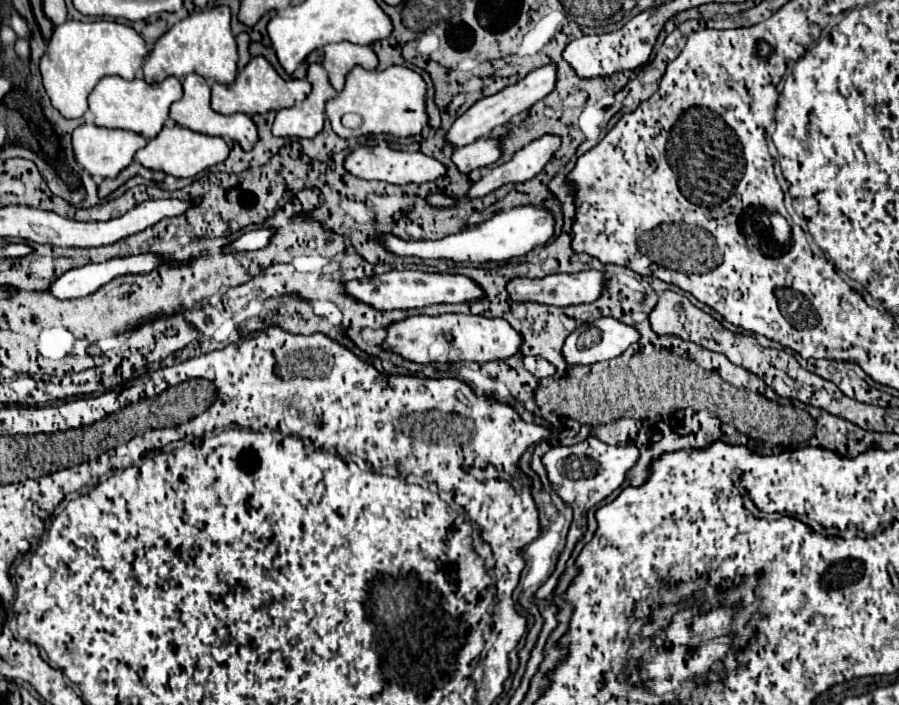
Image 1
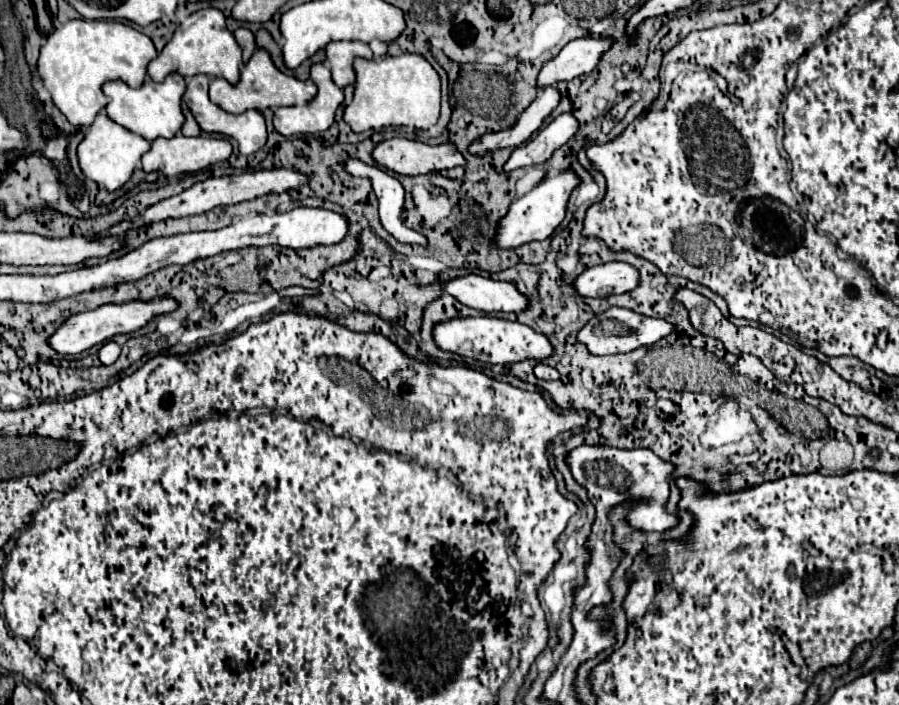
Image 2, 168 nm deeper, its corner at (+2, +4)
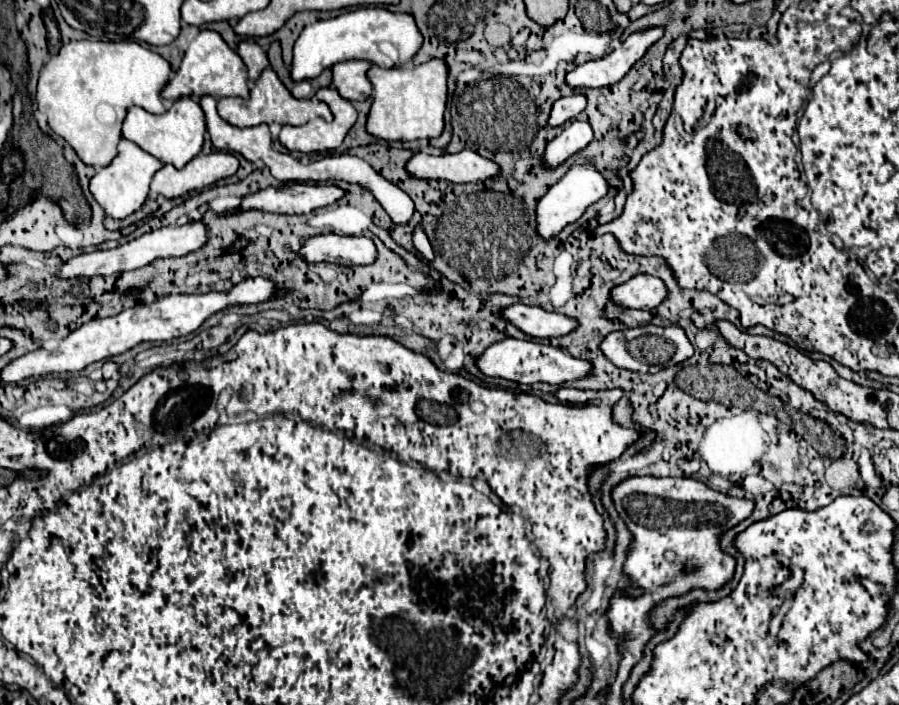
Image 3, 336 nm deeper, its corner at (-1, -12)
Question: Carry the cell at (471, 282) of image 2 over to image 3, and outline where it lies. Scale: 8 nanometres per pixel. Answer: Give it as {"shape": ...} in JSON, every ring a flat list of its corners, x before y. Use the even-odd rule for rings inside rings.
{"shape":[[513,304,503,310,503,318,533,338,559,338,571,334,579,324,559,312,547,312,541,306]]}

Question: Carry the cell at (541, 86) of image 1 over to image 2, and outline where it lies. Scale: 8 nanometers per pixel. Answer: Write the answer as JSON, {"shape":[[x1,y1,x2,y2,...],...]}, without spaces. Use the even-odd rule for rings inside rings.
{"shape":[[582,38,568,42,556,58,546,62,536,78,536,88,544,90,558,82,568,82,580,74,594,70,602,52,610,48,610,40,594,40]]}

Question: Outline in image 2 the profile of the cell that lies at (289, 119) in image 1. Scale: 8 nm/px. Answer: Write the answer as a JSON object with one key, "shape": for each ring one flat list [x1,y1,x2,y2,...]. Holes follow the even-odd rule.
{"shape":[[324,62,312,66,310,78,318,86,318,94,308,105,276,108,274,112,274,128,282,136,320,134,334,122,334,114,344,100,344,92,336,88,330,78,330,68]]}

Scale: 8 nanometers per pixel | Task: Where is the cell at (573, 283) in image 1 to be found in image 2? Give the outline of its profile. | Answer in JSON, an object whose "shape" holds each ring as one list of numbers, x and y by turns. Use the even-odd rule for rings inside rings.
{"shape":[[608,262,584,270,574,280,574,290,586,298,624,294,638,284,638,270,624,262]]}

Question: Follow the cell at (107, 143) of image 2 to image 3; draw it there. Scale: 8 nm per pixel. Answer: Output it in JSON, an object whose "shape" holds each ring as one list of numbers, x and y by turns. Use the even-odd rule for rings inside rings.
{"shape":[[121,140,119,156,107,168,97,170,97,174,91,178,89,188,91,188,91,194,95,196,95,200,101,204,101,208,107,212,107,216,127,218,129,214,137,212,143,206,143,202,149,196,149,184,151,184,155,172,161,168,163,168,163,162,159,162,155,156,141,150,135,142]]}

